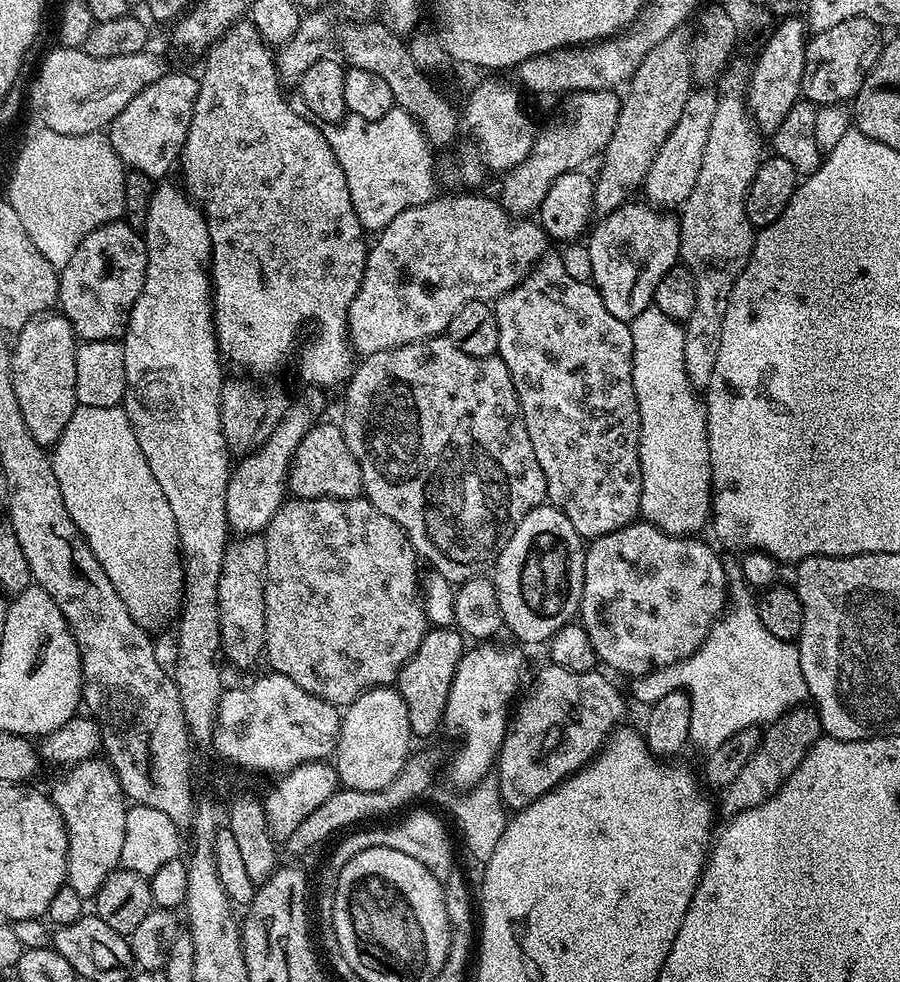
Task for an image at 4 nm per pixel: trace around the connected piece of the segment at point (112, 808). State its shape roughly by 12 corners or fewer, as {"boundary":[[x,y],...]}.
{"boundary":[[107,759],[75,763],[50,791],[68,832],[67,883],[120,867],[122,786]]}

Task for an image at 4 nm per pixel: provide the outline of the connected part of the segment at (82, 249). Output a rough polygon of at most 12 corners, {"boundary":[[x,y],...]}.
{"boundary":[[125,222],[94,229],[59,269],[81,341],[123,337],[147,250]]}

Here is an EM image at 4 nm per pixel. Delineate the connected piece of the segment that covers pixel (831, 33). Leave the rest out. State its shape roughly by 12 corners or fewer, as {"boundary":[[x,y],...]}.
{"boundary":[[859,16],[815,33],[803,99],[855,101],[880,57],[881,25]]}

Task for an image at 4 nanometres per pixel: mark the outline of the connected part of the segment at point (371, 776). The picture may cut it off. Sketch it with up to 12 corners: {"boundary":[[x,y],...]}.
{"boundary":[[381,686],[347,705],[339,783],[383,790],[407,762],[410,718]]}

